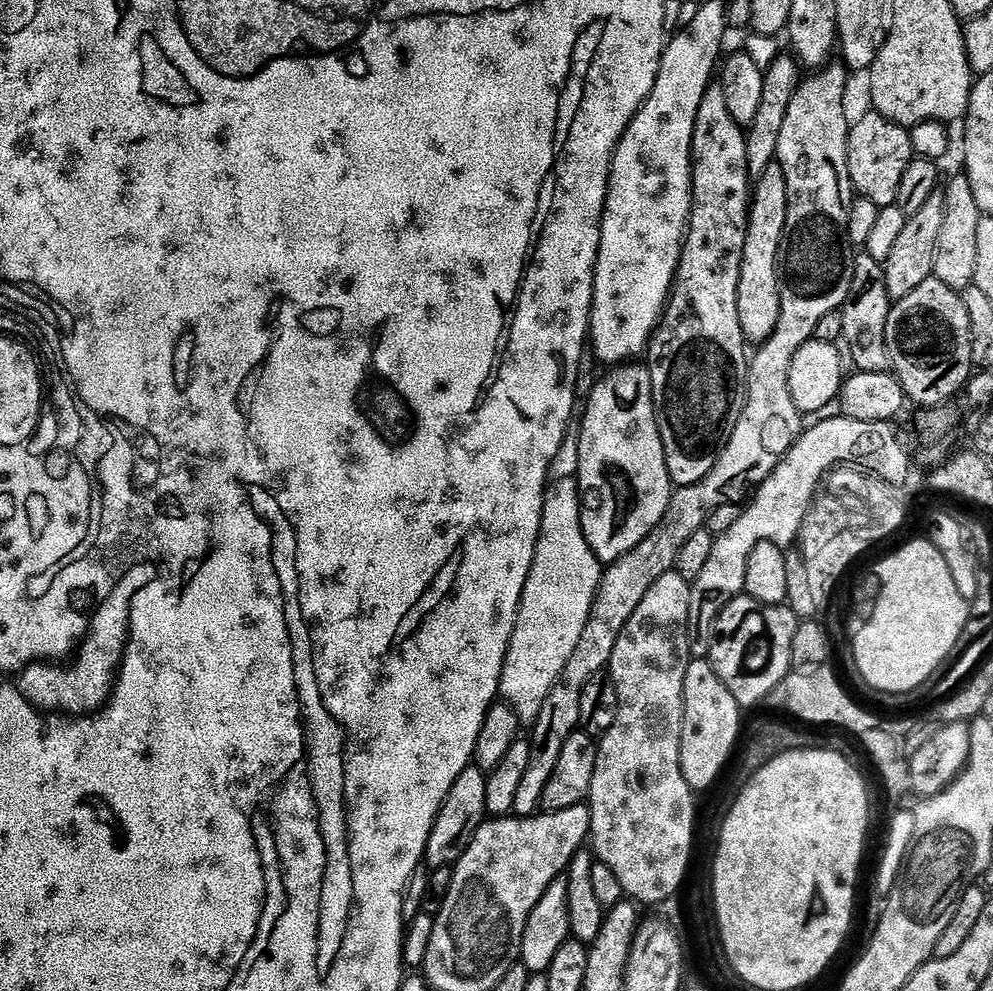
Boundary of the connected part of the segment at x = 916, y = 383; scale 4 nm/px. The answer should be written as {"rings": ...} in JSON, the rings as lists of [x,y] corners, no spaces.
{"rings":[[[935,278],[922,282],[918,290],[893,303],[886,322],[886,346],[892,359],[892,372],[902,382],[905,397],[911,403],[913,400],[921,404],[924,410],[936,410],[947,405],[951,396],[959,392],[961,395],[962,389],[974,375],[970,314],[966,314],[963,295]]]}

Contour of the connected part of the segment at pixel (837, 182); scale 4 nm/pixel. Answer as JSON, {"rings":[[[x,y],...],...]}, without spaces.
{"rings":[[[829,63],[819,70],[801,79],[794,98],[790,98],[790,106],[786,110],[786,119],[782,125],[782,135],[778,137],[778,150],[775,163],[782,166],[782,174],[786,174],[786,190],[788,191],[788,209],[786,210],[786,230],[784,241],[780,247],[780,301],[782,310],[778,326],[767,343],[759,345],[751,353],[748,365],[748,405],[742,410],[742,418],[738,418],[738,426],[734,434],[730,434],[730,442],[722,450],[720,461],[710,470],[710,474],[702,482],[691,484],[685,488],[673,491],[666,514],[660,525],[634,550],[630,550],[622,558],[603,569],[600,577],[600,588],[590,610],[590,618],[582,630],[582,638],[578,638],[578,646],[574,646],[574,654],[570,654],[570,662],[562,670],[559,681],[546,698],[542,706],[542,714],[536,720],[534,733],[530,736],[532,757],[526,776],[519,785],[517,796],[514,798],[512,812],[517,817],[528,817],[540,808],[542,790],[546,790],[546,782],[550,782],[550,774],[554,774],[554,766],[558,766],[558,757],[562,754],[562,746],[566,746],[566,738],[580,728],[579,711],[583,688],[594,674],[605,671],[611,665],[614,646],[618,646],[618,638],[630,622],[630,614],[638,610],[638,602],[646,598],[646,590],[662,578],[662,574],[673,571],[679,551],[695,531],[707,525],[708,517],[718,506],[729,503],[728,491],[735,484],[745,480],[751,486],[759,486],[772,473],[789,452],[802,431],[802,414],[794,406],[794,398],[790,394],[790,366],[794,356],[808,340],[817,335],[820,323],[828,315],[839,313],[854,282],[854,266],[856,265],[857,249],[850,242],[850,210],[854,199],[854,189],[850,178],[848,165],[848,129],[850,119],[844,109],[844,95],[848,92],[849,69],[843,63]]]}

